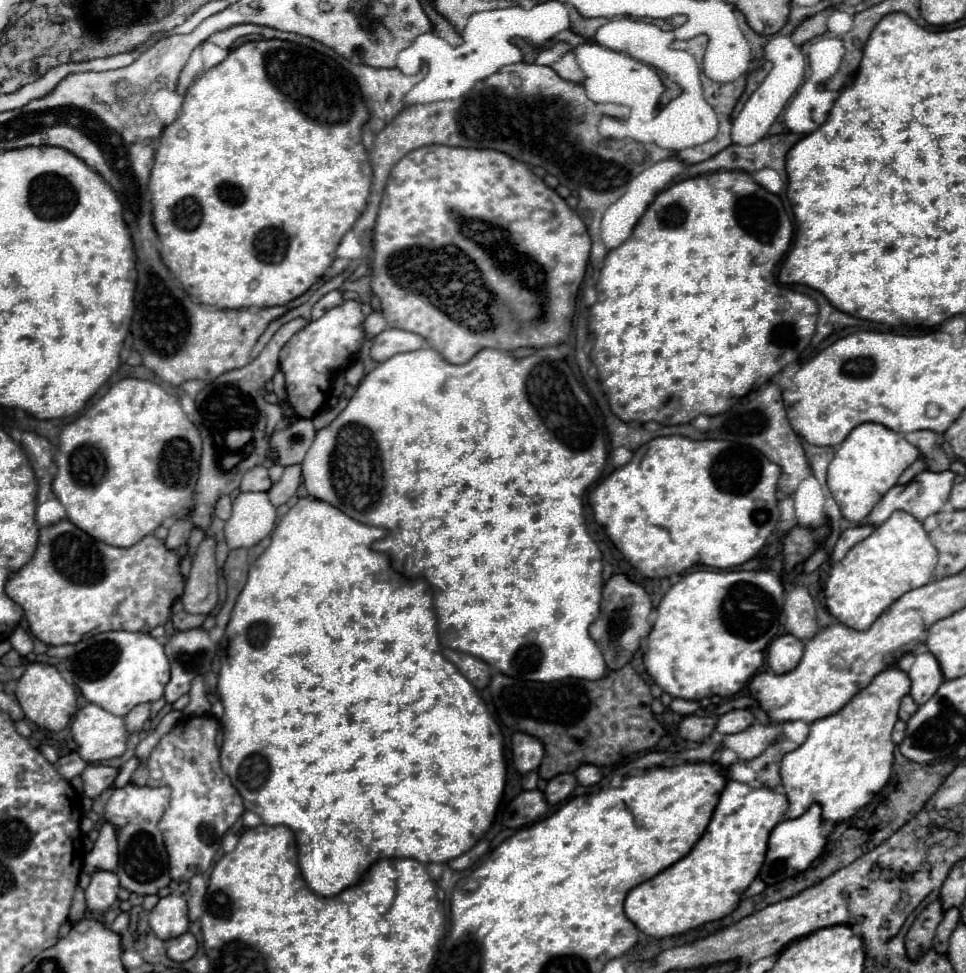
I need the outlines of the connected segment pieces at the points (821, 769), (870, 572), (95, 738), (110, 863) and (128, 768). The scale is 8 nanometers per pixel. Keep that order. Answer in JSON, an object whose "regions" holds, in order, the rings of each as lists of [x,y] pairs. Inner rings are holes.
{"regions":[[[[890,666],[876,674],[842,710],[810,724],[806,742],[782,758],[780,774],[790,802],[786,818],[798,818],[812,802],[818,802],[826,822],[842,822],[884,788],[892,774],[896,748],[892,730],[898,720],[900,700],[910,694],[910,684],[904,670]]],[[[894,512],[866,540],[858,542],[840,562],[830,567],[824,581],[826,608],[848,628],[868,630],[902,594],[928,584],[936,572],[936,562],[938,552],[922,522],[908,512]]],[[[86,704],[78,710],[70,732],[78,744],[80,758],[90,764],[118,758],[126,750],[128,730],[124,718],[114,716],[96,704]]],[[[104,822],[100,828],[100,836],[94,842],[92,852],[88,852],[84,860],[84,872],[92,874],[96,870],[116,870],[118,864],[118,842],[116,828],[110,822]]],[[[132,756],[124,766],[120,766],[120,772],[118,772],[118,778],[116,778],[116,782],[114,784],[128,784],[130,782],[130,776],[132,776],[132,772],[136,770],[136,766],[138,766],[138,756]]]]}

